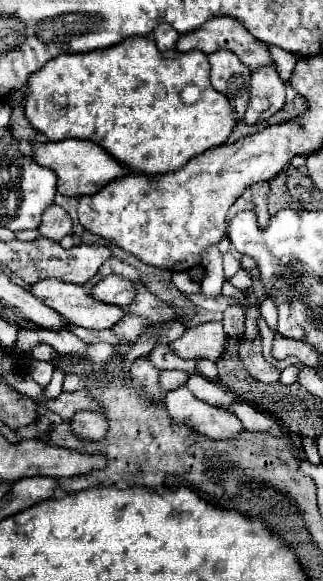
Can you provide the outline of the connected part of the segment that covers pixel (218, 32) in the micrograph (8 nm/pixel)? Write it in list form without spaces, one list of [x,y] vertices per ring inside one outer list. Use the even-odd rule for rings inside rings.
[[[230,16],[208,20],[202,28],[186,36],[180,36],[176,48],[180,52],[202,50],[204,54],[212,54],[218,50],[230,50],[250,70],[262,68],[262,66],[276,68],[268,46],[254,40],[254,36],[250,36],[250,32],[242,24],[238,24],[238,20]]]

